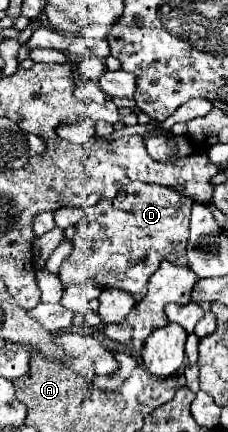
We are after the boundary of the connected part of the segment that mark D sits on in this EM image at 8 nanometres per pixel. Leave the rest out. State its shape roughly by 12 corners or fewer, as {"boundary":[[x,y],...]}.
{"boundary":[[155,184],[85,208],[63,286],[137,302],[163,260],[187,266],[193,200]]}

